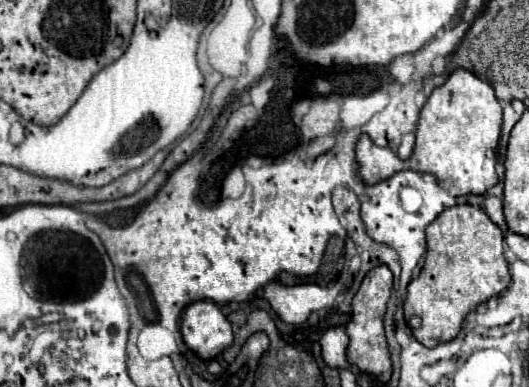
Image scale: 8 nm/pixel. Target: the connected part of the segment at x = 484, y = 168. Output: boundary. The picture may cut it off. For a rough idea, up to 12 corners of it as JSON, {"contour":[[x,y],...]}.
{"contour":[[458,68],[426,100],[408,160],[362,136],[366,184],[430,172],[452,194],[496,182],[502,106]]}

